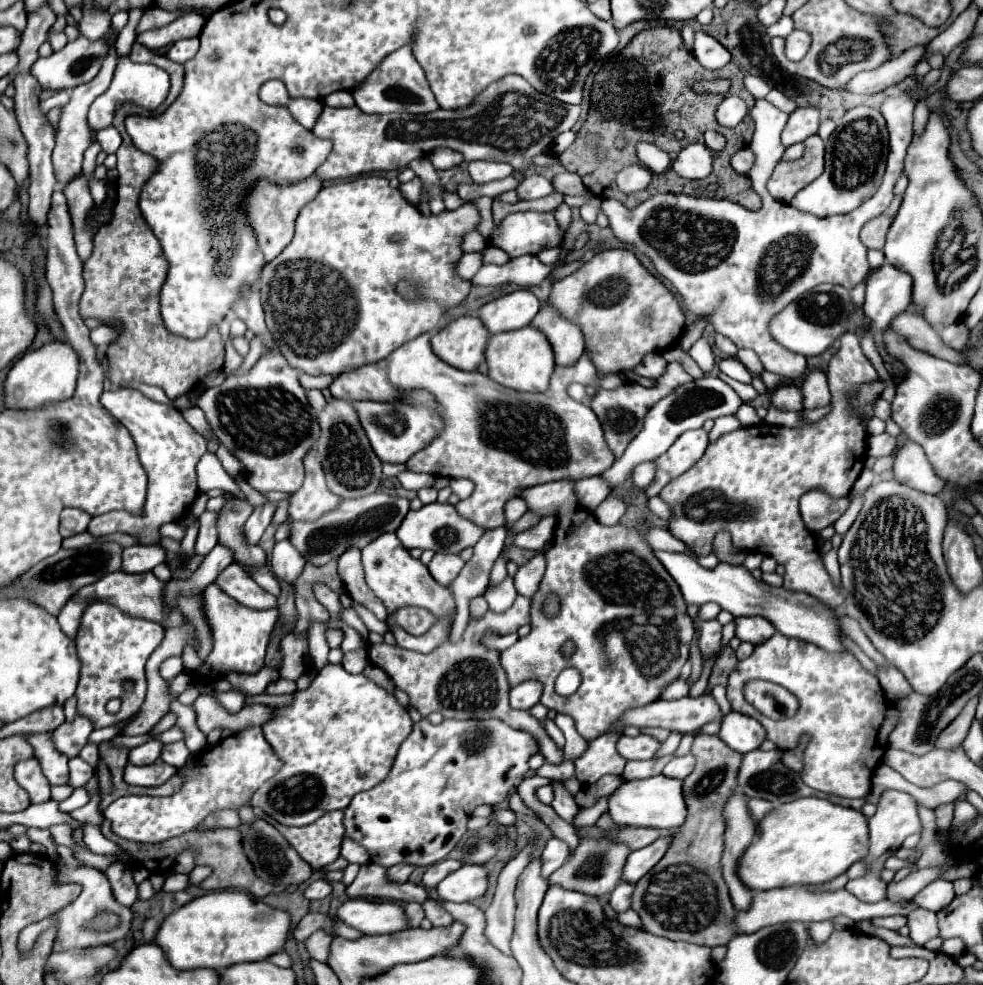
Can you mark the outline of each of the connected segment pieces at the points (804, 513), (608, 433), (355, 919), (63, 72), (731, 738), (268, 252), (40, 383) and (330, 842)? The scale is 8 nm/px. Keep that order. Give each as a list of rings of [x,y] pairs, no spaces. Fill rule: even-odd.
[[[819,488],[807,490],[807,494],[803,494],[803,498],[799,500],[801,518],[807,530],[811,530],[813,534],[821,532],[829,524],[835,524],[837,518],[843,516],[847,506],[849,498],[831,498],[827,492]]]
[[[671,362],[667,366],[667,372],[663,374],[663,378],[659,378],[657,386],[653,386],[653,388],[645,388],[645,386],[635,384],[635,382],[625,382],[615,390],[603,390],[603,388],[597,390],[597,394],[591,402],[591,410],[597,414],[601,428],[603,428],[603,434],[605,434],[605,440],[607,440],[611,452],[615,454],[615,458],[619,458],[623,454],[623,450],[627,448],[627,444],[641,432],[643,418],[645,418],[647,410],[655,402],[659,402],[661,398],[669,396],[675,388],[679,388],[685,382],[693,382],[693,378],[683,370],[681,362]]]
[[[349,898],[341,904],[335,916],[347,922],[351,928],[369,934],[395,934],[401,930],[411,928],[405,908],[397,902],[373,902],[373,900],[359,900]]]
[[[79,36],[77,40],[69,42],[65,48],[61,48],[59,52],[53,52],[51,56],[45,56],[45,58],[37,58],[35,64],[31,66],[31,76],[37,78],[41,90],[65,90],[65,88],[75,88],[79,84],[87,84],[95,78],[95,74],[99,72],[99,66],[103,62],[103,54],[107,54],[107,46],[101,40],[95,40],[95,42],[87,42],[87,38]]]
[[[731,712],[723,718],[721,724],[721,732],[719,738],[733,748],[735,752],[747,754],[755,748],[759,748],[765,740],[765,728],[751,716],[739,714],[739,712]]]
[[[311,176],[305,178],[303,182],[291,184],[291,186],[275,186],[267,180],[259,180],[257,186],[253,188],[253,192],[247,196],[247,216],[251,220],[251,226],[257,234],[259,246],[265,254],[265,262],[271,262],[275,256],[279,256],[283,252],[283,248],[291,242],[293,238],[293,228],[295,228],[295,218],[299,216],[299,210],[309,204],[317,192],[323,188],[321,180]]]
[[[53,340],[37,350],[23,354],[15,366],[9,370],[5,380],[5,406],[7,408],[21,408],[21,410],[35,410],[47,402],[67,400],[75,392],[75,380],[79,372],[79,356],[71,348],[69,342]]]
[[[258,807],[253,808],[254,814],[275,826],[299,852],[299,856],[309,862],[315,870],[325,868],[335,862],[341,850],[343,840],[343,812],[327,812],[323,818],[309,826],[287,827],[265,814]]]

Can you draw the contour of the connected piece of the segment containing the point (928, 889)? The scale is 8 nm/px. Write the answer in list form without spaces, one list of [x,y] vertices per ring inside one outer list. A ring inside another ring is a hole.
[[[935,880],[933,884],[925,886],[925,888],[913,898],[913,902],[915,902],[919,908],[931,910],[931,912],[939,912],[939,910],[943,910],[943,906],[951,904],[953,898],[955,898],[953,884],[951,884],[949,880]]]

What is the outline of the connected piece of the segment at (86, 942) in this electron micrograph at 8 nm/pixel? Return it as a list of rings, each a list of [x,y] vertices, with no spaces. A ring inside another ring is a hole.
[[[55,854],[51,856],[51,862],[55,866],[55,876],[65,876],[67,878],[75,878],[75,882],[79,882],[83,886],[83,892],[81,892],[81,898],[67,904],[63,910],[55,912],[53,916],[41,920],[41,922],[33,922],[29,924],[27,928],[23,928],[19,932],[19,952],[21,954],[27,954],[33,946],[33,942],[39,938],[39,934],[43,934],[45,930],[49,930],[51,926],[57,928],[57,934],[55,934],[55,942],[53,942],[53,952],[63,952],[63,950],[71,950],[71,948],[89,948],[89,946],[103,946],[103,944],[111,944],[111,942],[117,942],[121,938],[127,936],[127,932],[131,930],[131,920],[133,920],[133,914],[129,908],[121,906],[115,898],[113,898],[113,892],[111,892],[111,886],[109,886],[109,880],[107,876],[93,868],[93,866],[75,866],[75,868],[69,868],[61,862],[61,858]],[[101,910],[109,910],[109,912],[115,912],[119,918],[121,918],[121,926],[113,932],[85,932],[85,930],[79,930],[79,924],[85,924],[89,922],[97,912]]]

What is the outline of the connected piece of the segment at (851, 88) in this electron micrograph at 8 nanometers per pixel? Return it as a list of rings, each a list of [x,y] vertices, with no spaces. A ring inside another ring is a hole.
[[[915,46],[915,50],[907,50],[907,54],[901,54],[899,58],[889,60],[875,70],[857,74],[851,82],[847,82],[843,90],[853,94],[875,94],[889,86],[895,86],[913,74],[915,64],[921,60],[923,54],[925,54],[925,46]]]

